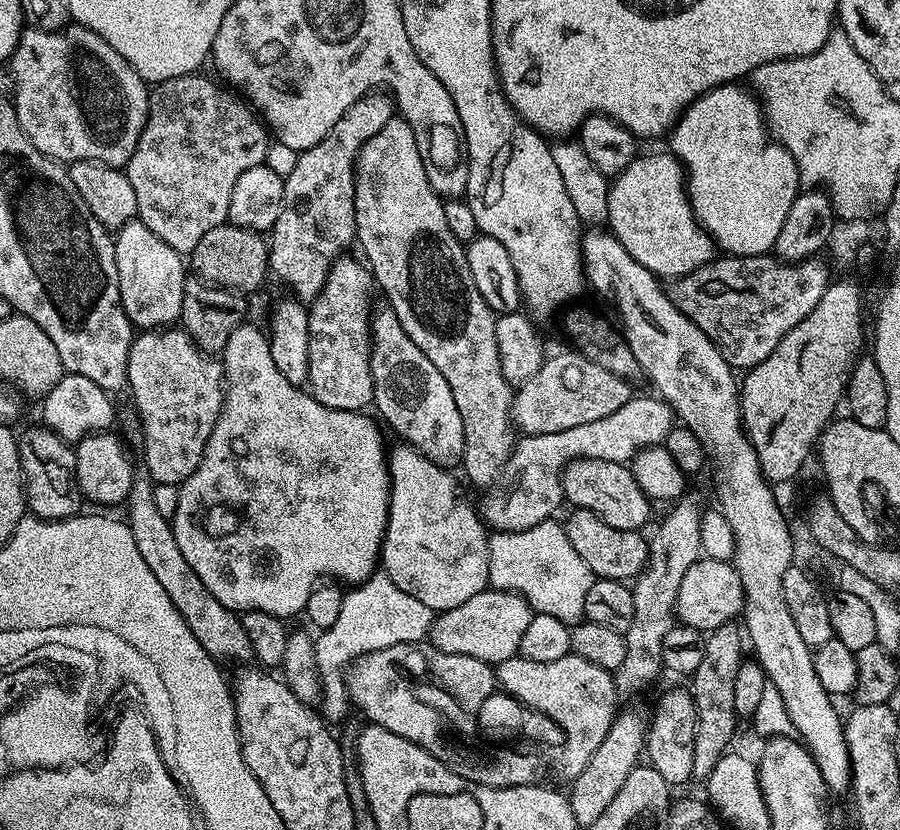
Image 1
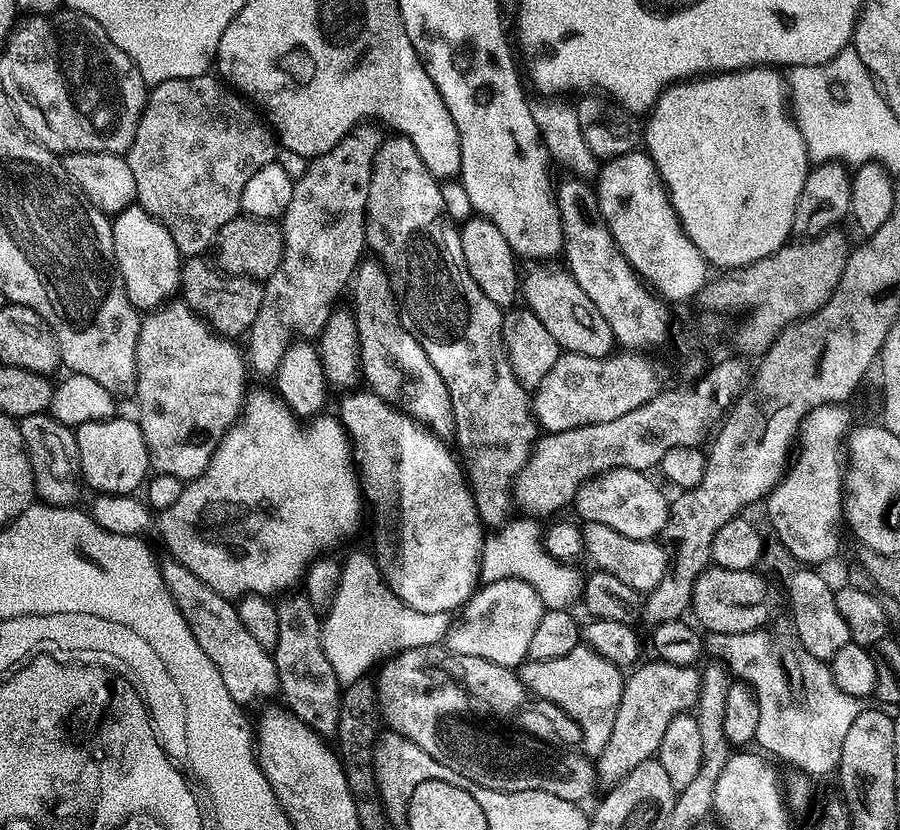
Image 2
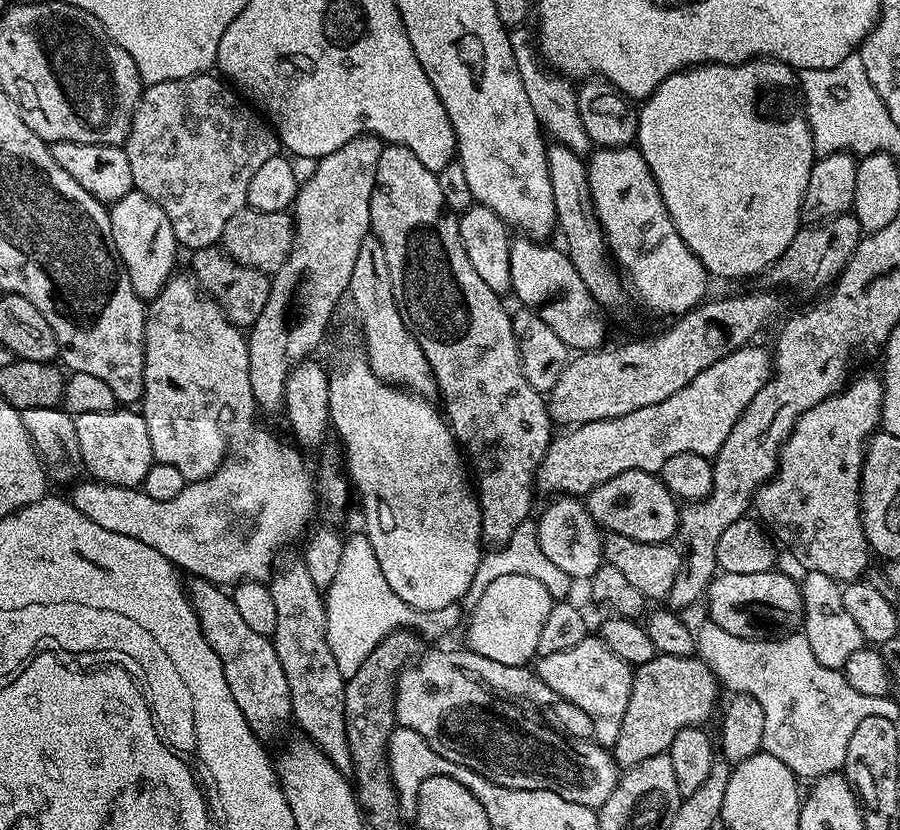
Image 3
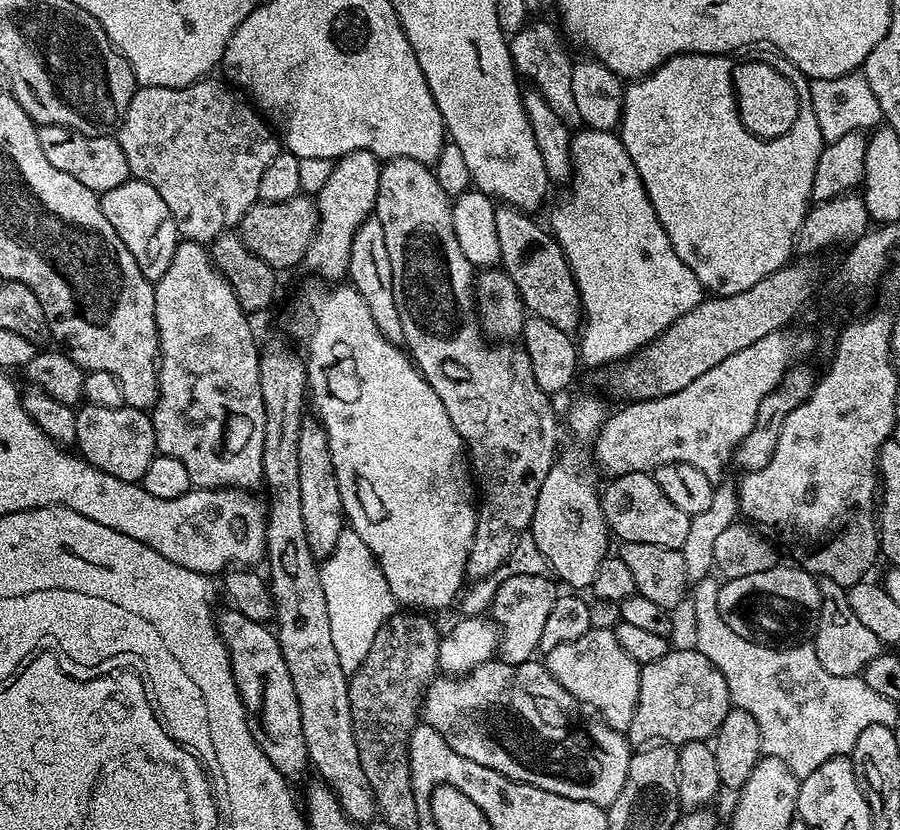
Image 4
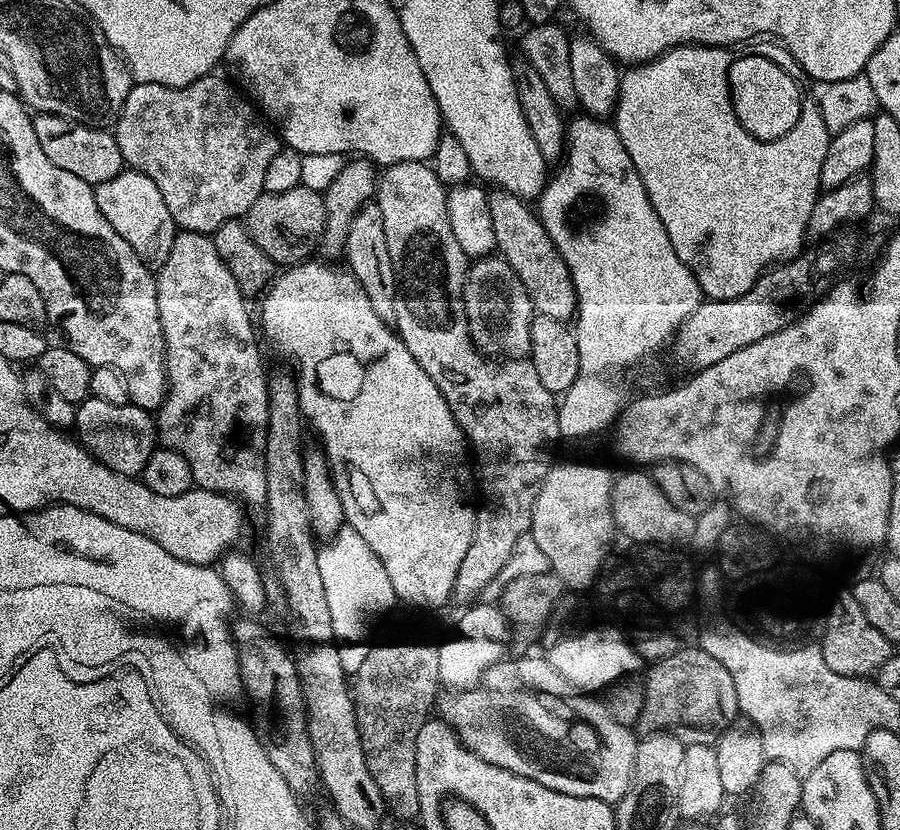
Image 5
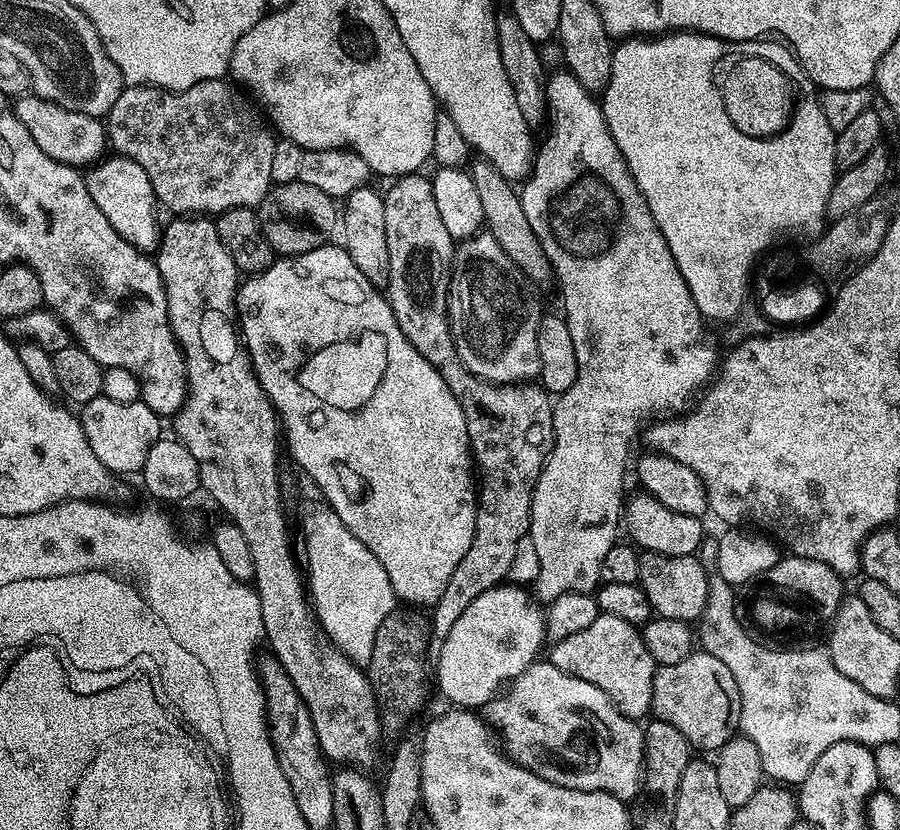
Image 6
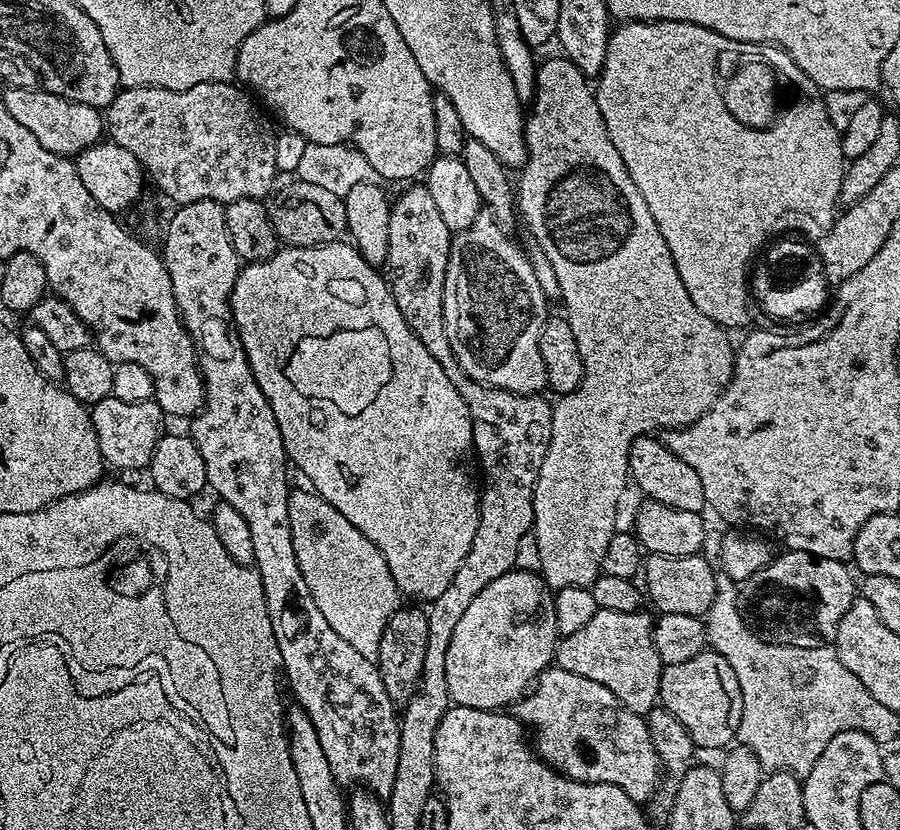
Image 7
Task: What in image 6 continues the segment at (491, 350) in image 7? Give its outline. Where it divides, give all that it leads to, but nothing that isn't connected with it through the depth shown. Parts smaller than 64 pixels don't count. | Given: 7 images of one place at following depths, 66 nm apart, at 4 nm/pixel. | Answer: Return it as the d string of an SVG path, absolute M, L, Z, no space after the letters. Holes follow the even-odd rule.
M481 231L457 247L452 285L448 288L448 319L460 361L481 380L491 380L493 384L514 384L539 377L538 330L542 311L532 291L533 285L520 273L519 266L509 258L506 250L498 246L491 232Z

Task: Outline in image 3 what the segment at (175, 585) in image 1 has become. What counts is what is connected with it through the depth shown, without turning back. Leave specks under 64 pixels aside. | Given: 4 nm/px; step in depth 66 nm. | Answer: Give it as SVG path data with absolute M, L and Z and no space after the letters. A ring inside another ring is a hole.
M192 576L189 581L186 584L188 598L202 634L206 642L210 642L210 650L214 650L222 662L226 686L230 686L230 694L252 731L261 741L268 742L272 727L284 719L287 721L292 714L290 686L286 686L286 674L282 674L282 662L278 662L271 639L246 626L246 621L238 615L238 606L234 606L231 595L221 585L203 580L201 576Z

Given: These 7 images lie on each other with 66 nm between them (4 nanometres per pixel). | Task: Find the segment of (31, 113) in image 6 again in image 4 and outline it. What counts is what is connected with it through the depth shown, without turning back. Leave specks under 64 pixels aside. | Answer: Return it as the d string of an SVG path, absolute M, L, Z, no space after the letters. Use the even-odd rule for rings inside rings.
M46 124L38 127L38 142L42 142L46 159L56 169L78 178L82 186L86 186L94 193L109 192L114 190L114 186L122 186L122 182L130 179L126 154L115 135L87 136L66 126Z

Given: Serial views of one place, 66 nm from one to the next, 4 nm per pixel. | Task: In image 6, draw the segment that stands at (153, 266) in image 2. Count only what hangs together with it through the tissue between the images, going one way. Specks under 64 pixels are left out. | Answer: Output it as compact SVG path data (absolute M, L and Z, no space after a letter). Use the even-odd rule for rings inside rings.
M112 154L89 167L84 181L98 210L106 214L106 222L110 222L110 226L114 226L114 230L118 230L118 234L126 238L126 242L130 242L130 246L134 246L139 252L155 253L160 246L162 220L156 217L158 201L150 186L150 178L146 178L146 170L142 170L142 166L138 166L138 162L130 158Z

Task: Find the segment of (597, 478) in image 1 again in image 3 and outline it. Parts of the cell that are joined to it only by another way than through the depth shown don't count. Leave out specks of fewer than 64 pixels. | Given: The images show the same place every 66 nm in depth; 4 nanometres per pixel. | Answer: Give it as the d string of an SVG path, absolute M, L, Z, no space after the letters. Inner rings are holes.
M630 470L602 482L586 496L588 513L601 529L642 543L663 544L678 532L678 501L659 475Z

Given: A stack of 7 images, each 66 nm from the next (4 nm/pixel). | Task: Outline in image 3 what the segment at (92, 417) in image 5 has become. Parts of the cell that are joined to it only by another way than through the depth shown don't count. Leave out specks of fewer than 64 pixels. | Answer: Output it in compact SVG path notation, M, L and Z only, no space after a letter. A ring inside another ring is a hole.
M117 406L111 412L91 412L76 416L80 463L93 481L123 488L140 488L154 463L150 434L139 411Z

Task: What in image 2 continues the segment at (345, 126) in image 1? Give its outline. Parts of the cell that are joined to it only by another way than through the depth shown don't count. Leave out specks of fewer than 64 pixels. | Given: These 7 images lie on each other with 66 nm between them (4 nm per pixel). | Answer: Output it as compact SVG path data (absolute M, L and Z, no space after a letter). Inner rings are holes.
M372 122L357 124L335 146L326 150L326 154L315 157L307 165L305 173L294 181L290 206L286 206L282 217L284 249L278 262L278 270L274 270L274 274L270 274L270 278L263 281L262 306L258 310L258 318L254 318L250 335L247 337L248 350L258 367L275 370L285 349L293 341L292 334L298 334L300 336L297 337L300 338L319 337L325 322L334 310L332 303L339 298L343 288L345 291L349 287L352 277L355 276L356 267L366 252L364 211L366 198L370 194L372 163L376 151L386 139L385 133L382 134L379 130L381 131Z

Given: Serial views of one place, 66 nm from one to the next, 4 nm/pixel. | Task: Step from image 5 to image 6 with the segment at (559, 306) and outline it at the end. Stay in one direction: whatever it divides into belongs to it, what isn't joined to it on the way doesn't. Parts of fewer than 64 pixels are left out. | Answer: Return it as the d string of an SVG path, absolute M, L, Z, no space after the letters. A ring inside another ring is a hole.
M473 159L470 164L472 181L478 190L478 199L482 201L482 214L487 231L506 250L509 258L520 268L520 273L533 285L539 286L553 279L552 264L546 258L534 230L530 230L530 222L526 219L526 210L522 210L522 202L517 185L508 180L489 160Z

